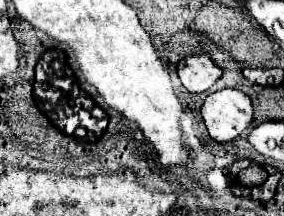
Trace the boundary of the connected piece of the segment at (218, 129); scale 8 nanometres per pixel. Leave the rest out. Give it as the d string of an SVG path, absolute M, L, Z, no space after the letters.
M221 89L205 99L201 115L205 119L209 135L215 141L225 143L249 127L253 119L253 107L251 99L245 93L235 89Z

